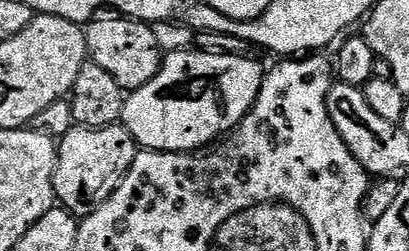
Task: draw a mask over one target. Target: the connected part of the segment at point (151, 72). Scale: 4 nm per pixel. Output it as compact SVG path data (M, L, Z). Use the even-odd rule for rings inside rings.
M94 18L85 25L86 51L96 66L108 70L116 82L120 82L122 91L129 94L140 86L152 82L160 70L164 59L163 50L157 45L151 25L129 18L118 20L98 20Z

